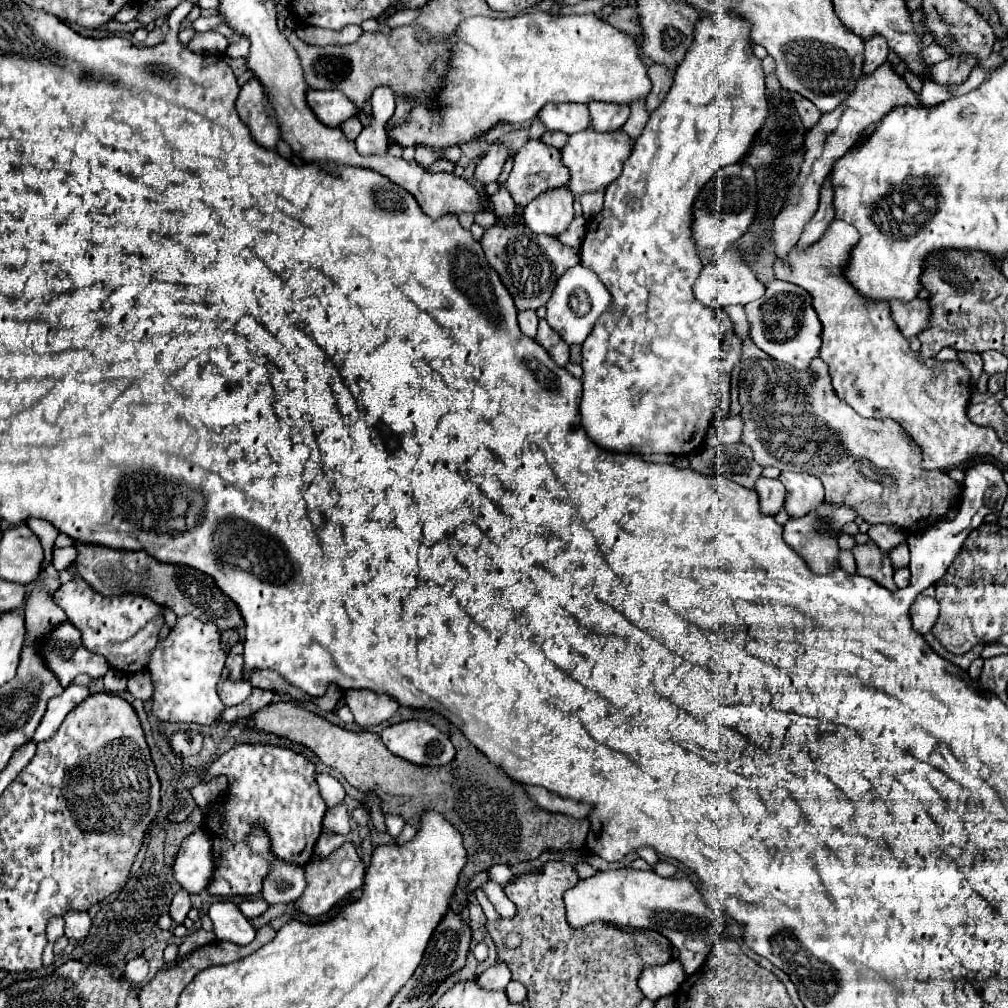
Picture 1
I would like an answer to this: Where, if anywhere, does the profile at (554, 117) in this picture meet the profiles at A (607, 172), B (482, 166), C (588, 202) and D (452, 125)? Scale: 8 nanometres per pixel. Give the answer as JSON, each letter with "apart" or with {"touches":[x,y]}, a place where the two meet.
{"A":{"touches":[578,131]},"B":"apart","C":"apart","D":{"touches":[560,103]}}

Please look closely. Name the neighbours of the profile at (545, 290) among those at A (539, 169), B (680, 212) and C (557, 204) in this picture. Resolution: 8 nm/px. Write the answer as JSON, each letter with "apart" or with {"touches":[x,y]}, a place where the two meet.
{"A":"apart","B":{"touches":[579,255]},"C":{"touches":[539,233]}}

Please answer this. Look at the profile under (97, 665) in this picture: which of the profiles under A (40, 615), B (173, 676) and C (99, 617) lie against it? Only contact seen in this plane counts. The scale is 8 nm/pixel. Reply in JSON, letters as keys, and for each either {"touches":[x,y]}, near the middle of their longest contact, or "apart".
{"A":{"touches":[49,630]},"B":"apart","C":{"touches":[84,646]}}

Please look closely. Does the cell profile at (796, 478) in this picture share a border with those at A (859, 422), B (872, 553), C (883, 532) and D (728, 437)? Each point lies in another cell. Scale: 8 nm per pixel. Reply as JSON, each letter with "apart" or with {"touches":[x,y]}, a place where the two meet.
{"A":{"touches":[812,475]},"B":"apart","C":"apart","D":"apart"}

